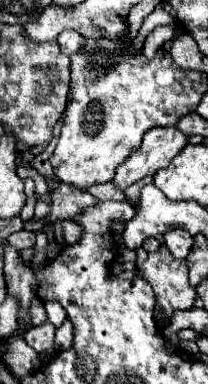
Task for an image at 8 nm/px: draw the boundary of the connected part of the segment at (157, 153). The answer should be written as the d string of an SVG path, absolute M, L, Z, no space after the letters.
M155 127L149 129L149 133L145 133L141 147L117 169L115 177L113 177L113 185L117 185L117 189L125 191L129 185L137 183L139 179L147 177L147 175L155 175L159 169L165 169L171 159L187 145L187 135L183 135L179 129L175 127Z

